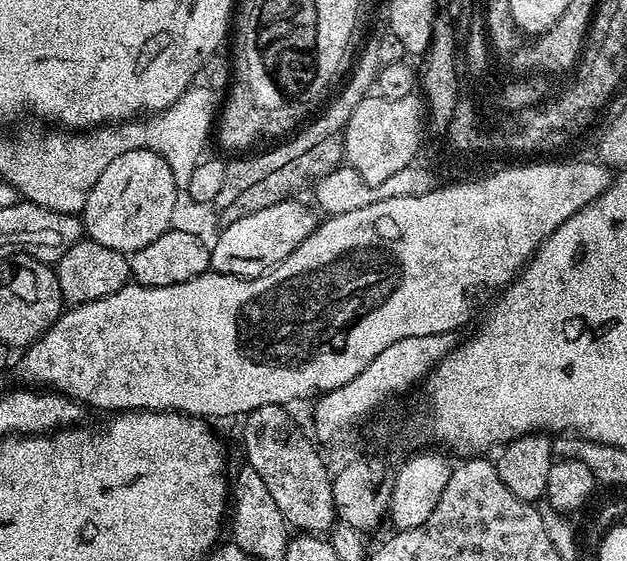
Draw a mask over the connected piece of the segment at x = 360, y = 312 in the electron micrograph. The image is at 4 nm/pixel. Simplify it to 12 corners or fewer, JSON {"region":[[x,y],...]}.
{"region":[[510,165],[325,218],[259,277],[128,283],[16,369],[234,417],[454,333],[610,186]]}

